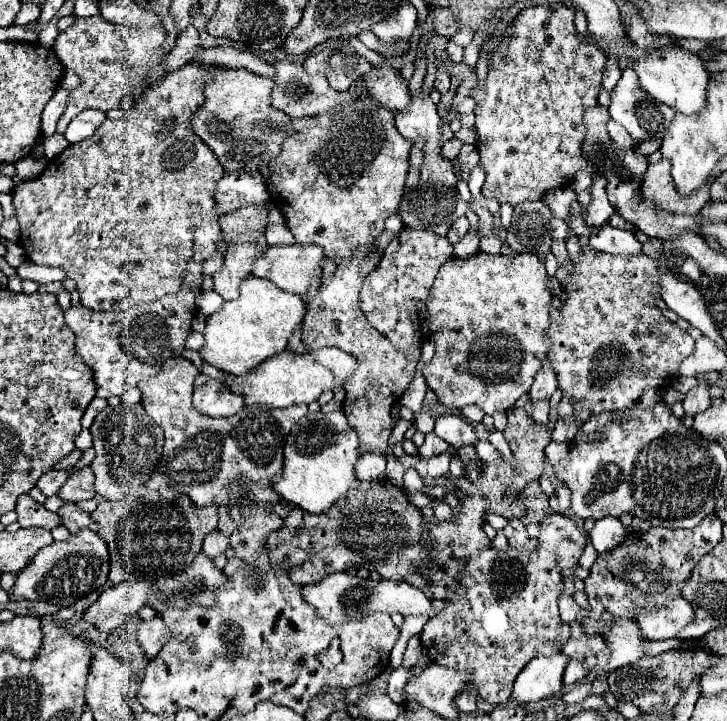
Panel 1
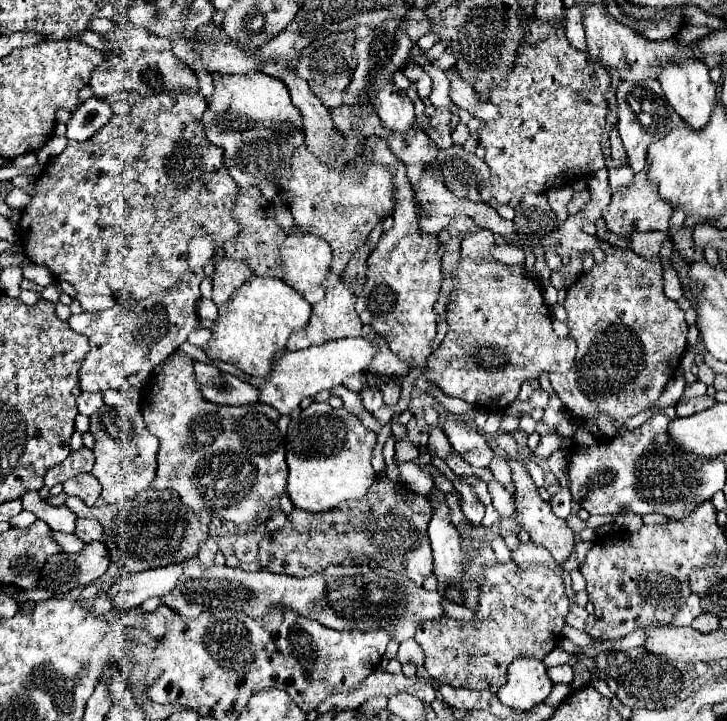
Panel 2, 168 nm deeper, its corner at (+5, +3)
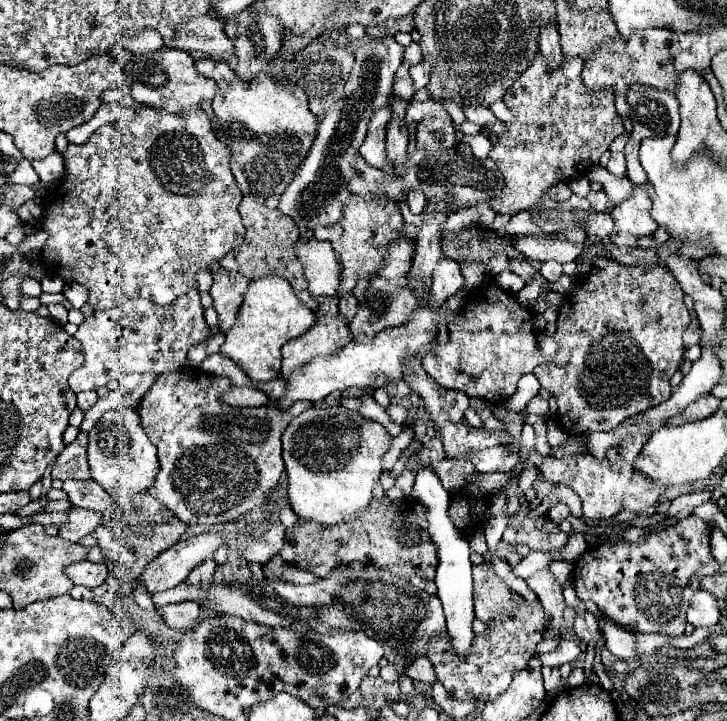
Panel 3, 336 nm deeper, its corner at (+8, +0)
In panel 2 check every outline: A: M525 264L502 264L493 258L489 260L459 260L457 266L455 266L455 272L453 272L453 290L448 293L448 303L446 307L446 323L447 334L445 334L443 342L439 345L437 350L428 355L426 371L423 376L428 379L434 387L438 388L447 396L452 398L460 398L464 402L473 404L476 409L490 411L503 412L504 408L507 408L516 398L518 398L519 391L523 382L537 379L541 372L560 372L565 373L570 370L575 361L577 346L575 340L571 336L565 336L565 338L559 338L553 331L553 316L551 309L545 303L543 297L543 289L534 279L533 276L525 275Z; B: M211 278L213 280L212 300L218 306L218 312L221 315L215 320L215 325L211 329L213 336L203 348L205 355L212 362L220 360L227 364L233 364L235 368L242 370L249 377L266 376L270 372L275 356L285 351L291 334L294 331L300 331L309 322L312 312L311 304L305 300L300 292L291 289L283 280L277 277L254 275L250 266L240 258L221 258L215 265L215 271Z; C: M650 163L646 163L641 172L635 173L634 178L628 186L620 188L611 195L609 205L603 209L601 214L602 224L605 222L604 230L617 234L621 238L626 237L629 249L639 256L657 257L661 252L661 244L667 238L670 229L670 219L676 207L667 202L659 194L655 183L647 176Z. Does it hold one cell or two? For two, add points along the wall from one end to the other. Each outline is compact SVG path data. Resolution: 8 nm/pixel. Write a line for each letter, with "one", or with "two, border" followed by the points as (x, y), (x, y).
A: one
B: two, border (254, 275), (251, 275), (231, 295), (222, 314)
C: two, border (668, 233), (659, 230), (635, 230), (626, 237)

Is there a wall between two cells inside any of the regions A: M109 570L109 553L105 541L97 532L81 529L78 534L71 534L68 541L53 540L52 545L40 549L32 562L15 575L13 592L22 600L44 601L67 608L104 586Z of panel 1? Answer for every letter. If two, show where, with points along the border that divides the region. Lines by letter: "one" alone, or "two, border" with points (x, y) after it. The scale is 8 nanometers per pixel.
A: one

